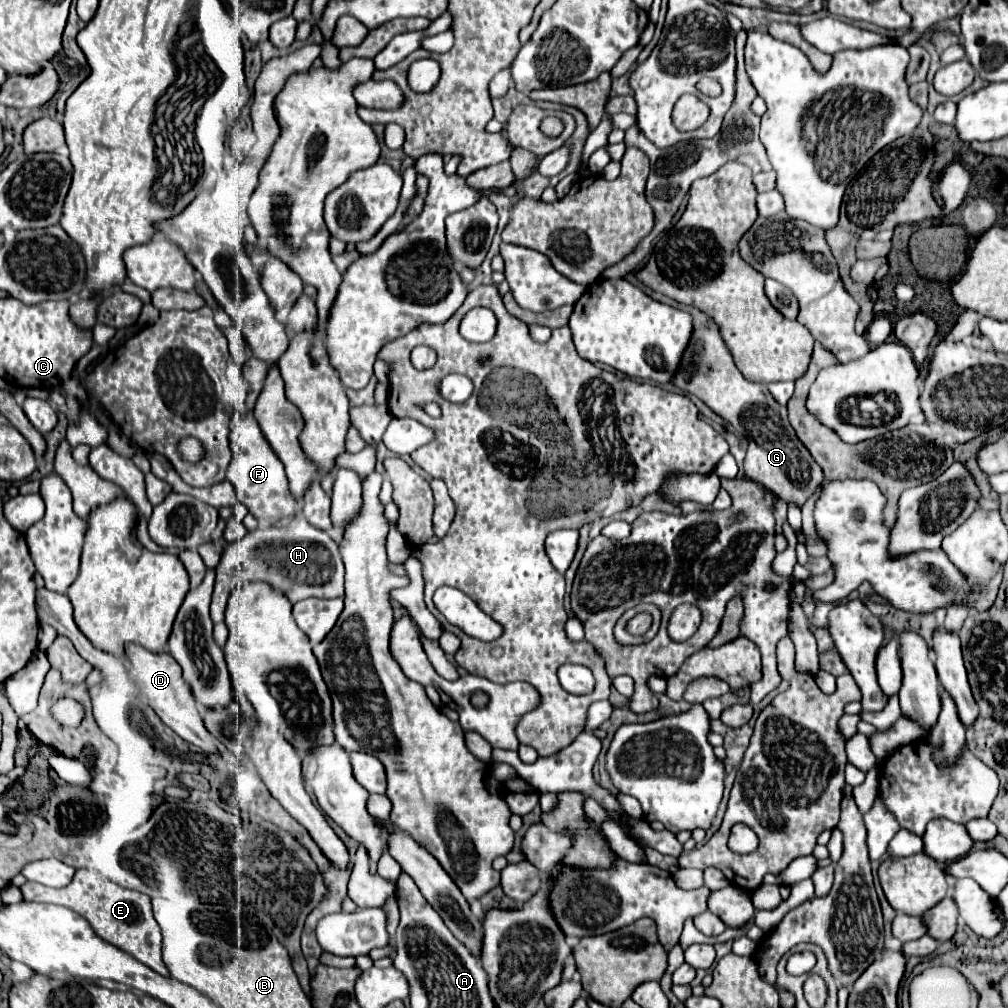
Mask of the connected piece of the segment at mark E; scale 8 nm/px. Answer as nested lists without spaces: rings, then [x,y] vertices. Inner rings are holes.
[[[74,869],[74,879],[70,885],[62,887],[62,889],[50,889],[46,885],[38,885],[38,883],[26,883],[22,885],[22,893],[26,901],[40,901],[40,903],[56,903],[56,905],[64,905],[72,911],[76,911],[78,915],[82,915],[92,929],[108,943],[112,943],[114,947],[130,953],[134,959],[142,961],[144,965],[148,965],[150,969],[154,969],[160,975],[168,975],[168,969],[162,961],[160,955],[160,947],[162,947],[162,935],[160,935],[160,927],[158,923],[152,919],[152,907],[150,907],[150,897],[132,889],[124,889],[116,883],[112,883],[110,879],[102,877],[98,871],[90,871],[90,869]]]

